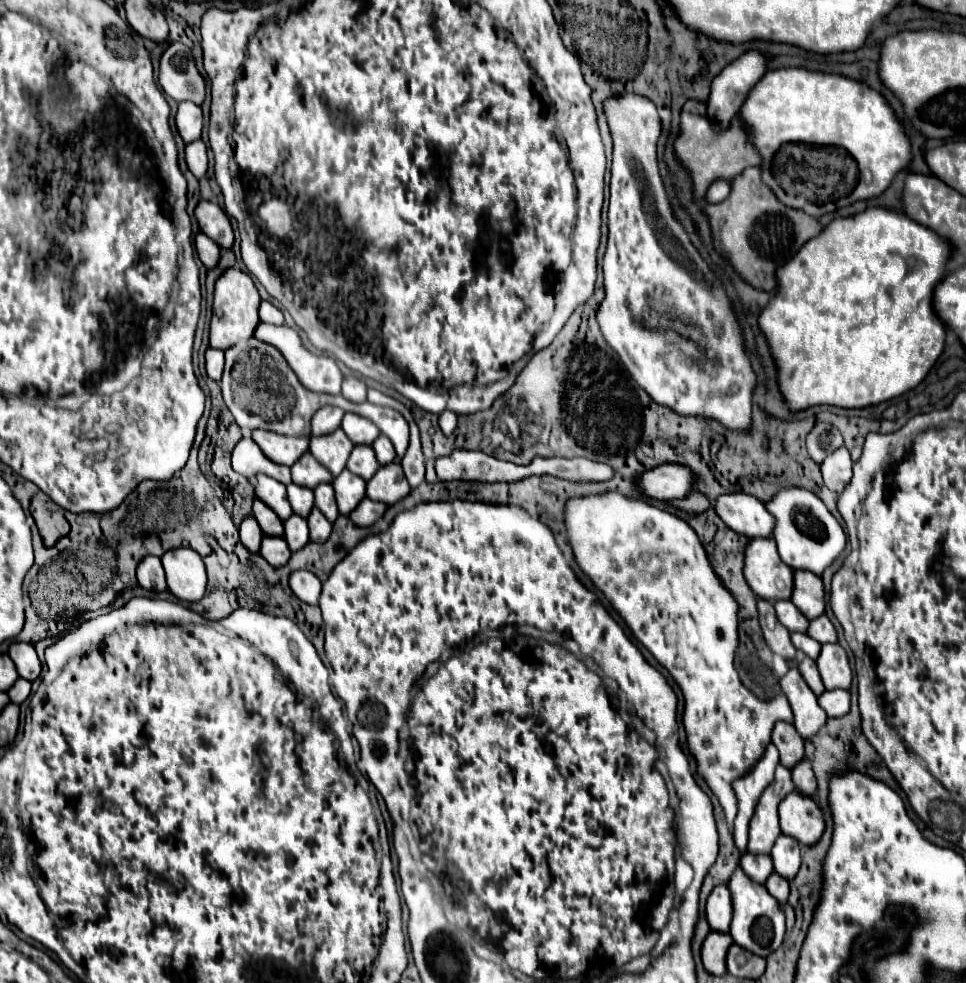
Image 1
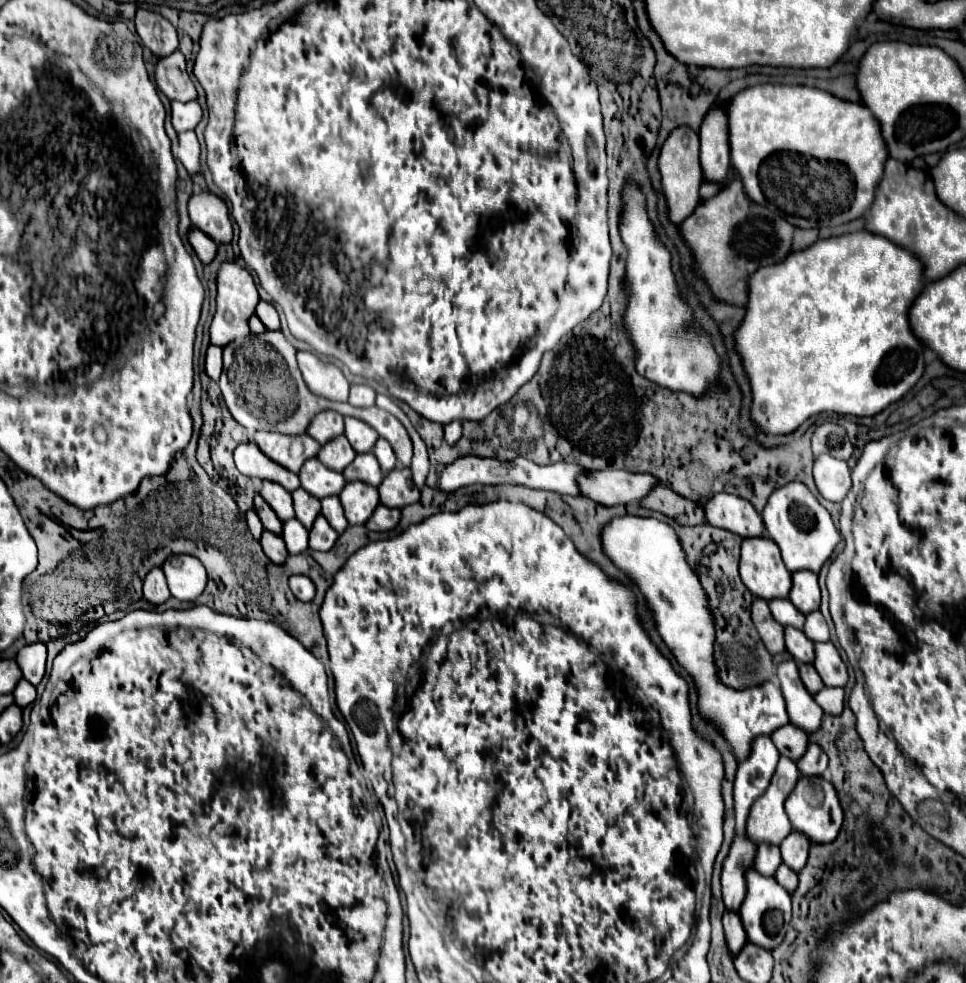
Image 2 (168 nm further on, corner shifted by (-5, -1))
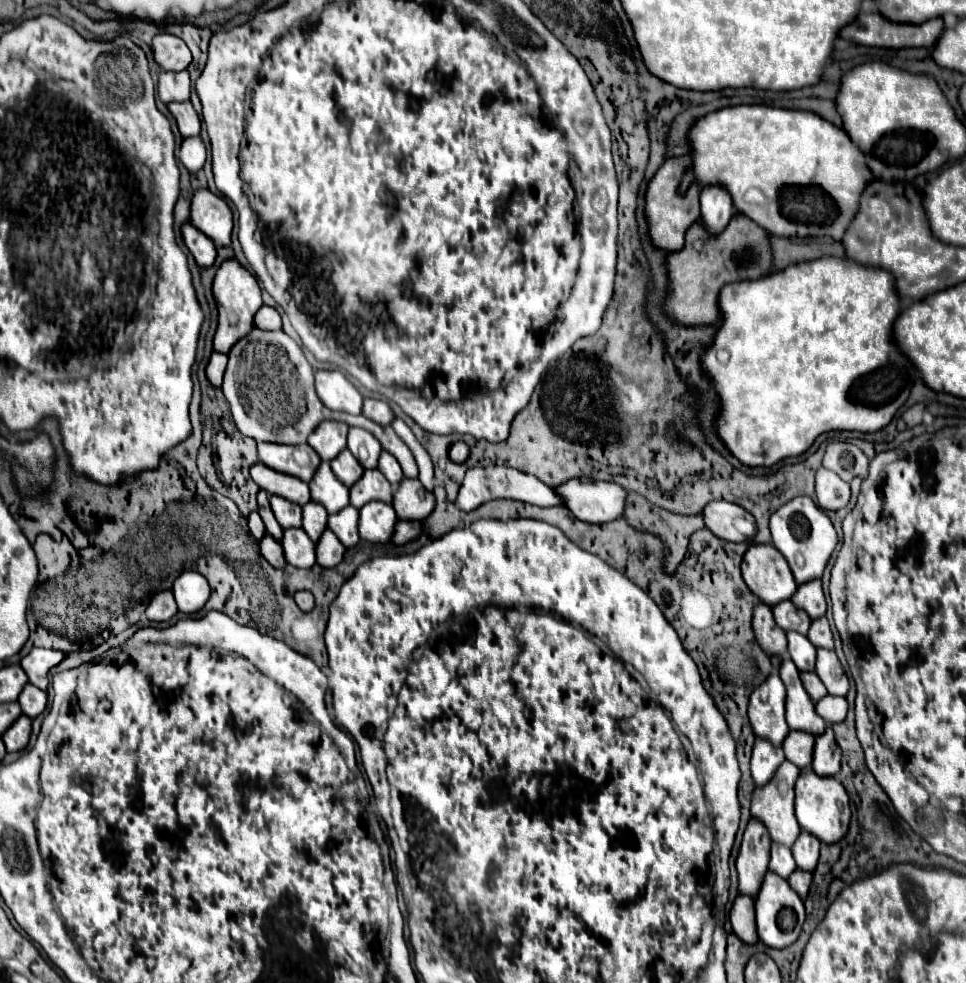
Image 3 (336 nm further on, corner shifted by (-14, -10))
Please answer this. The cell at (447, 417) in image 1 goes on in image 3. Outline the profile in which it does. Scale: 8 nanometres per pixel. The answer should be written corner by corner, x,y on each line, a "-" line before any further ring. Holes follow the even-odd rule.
458,440
458,442
454,442
452,444
452,448
450,448
450,458
454,460
454,462
464,462
466,458
468,458
468,444
466,442
462,442
462,440

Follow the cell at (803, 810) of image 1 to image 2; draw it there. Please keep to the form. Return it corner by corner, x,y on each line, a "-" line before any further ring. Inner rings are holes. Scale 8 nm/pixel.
801,777
785,801
785,811
793,829
809,835
809,839
815,843
835,841
843,825
843,809
841,809
837,791
833,783
827,781
825,777

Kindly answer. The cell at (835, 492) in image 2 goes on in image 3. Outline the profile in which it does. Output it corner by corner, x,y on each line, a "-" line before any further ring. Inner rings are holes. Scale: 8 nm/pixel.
820,468
816,472
816,496
822,510
840,510
850,500
850,486
836,472

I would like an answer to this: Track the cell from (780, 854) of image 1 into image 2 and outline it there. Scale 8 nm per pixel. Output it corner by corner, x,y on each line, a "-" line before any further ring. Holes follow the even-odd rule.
791,831
779,847
781,847
781,857
783,857
785,865
789,865
793,871
801,871
805,867
807,851
809,851
807,835
803,835
799,831

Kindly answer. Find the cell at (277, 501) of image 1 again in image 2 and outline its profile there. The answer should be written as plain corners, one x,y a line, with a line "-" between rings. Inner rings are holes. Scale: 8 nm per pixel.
263,481
263,487
261,487
259,493
261,493
261,497
271,505
271,509
277,513
277,517
279,517
281,521
287,521
287,519
293,519
293,517
295,517
291,493
285,491
279,483

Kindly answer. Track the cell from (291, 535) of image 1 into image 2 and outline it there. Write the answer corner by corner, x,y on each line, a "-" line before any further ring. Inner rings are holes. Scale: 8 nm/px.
289,519
283,523
283,533
281,533
283,541
285,541
285,547
289,551
289,555
297,555
297,553
303,553
307,549
307,529
297,523
297,519

